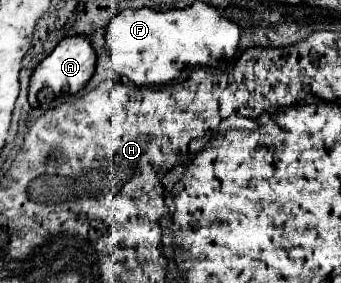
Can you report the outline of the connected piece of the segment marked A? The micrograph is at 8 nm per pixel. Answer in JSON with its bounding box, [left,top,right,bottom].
[29,35,97,107]

